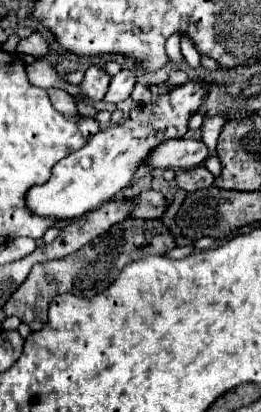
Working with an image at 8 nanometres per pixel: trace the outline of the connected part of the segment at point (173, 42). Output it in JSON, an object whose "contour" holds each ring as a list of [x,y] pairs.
{"contour":[[[174,33],[174,35],[171,35],[166,42],[167,55],[176,63],[180,63],[184,59],[184,56],[181,52],[179,37],[180,35],[178,35],[178,33]]]}

